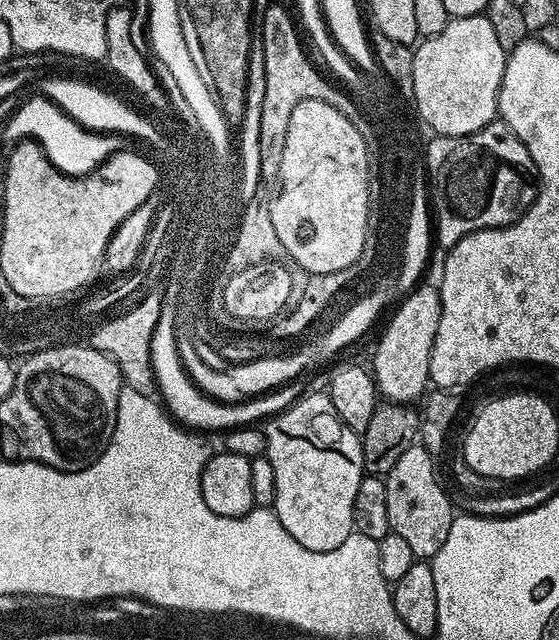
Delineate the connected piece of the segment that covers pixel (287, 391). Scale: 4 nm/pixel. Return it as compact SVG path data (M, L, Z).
M167 304L167 308L160 308L157 326L153 330L151 361L155 371L157 392L166 411L180 425L191 430L203 430L199 428L226 430L237 428L241 424L254 425L256 423L255 412L257 415L263 416L262 418L270 418L275 413L282 412L290 404L294 404L305 392L305 388L302 388L299 382L292 382L284 384L281 388L265 392L261 396L256 396L254 399L242 400L240 404L225 404L221 400L216 400L214 396L206 396L196 384L184 360L179 357L177 334L174 330L174 324L171 323L171 304Z

